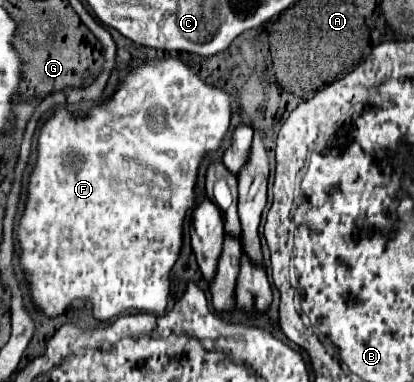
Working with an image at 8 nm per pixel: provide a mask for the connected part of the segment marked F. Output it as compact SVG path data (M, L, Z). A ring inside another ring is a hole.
M177 58L145 62L139 68L131 70L125 82L121 84L121 88L113 94L109 102L103 104L102 101L94 104L84 115L67 112L65 108L57 108L57 112L41 128L39 144L37 144L37 154L39 154L37 166L29 178L27 208L21 218L21 224L16 229L17 240L21 244L21 266L29 278L28 295L31 301L35 302L47 316L63 314L63 310L67 310L77 300L91 304L93 316L97 320L109 320L125 312L163 314L167 308L167 298L169 298L169 272L175 260L179 258L179 250L181 250L183 218L195 200L195 178L197 178L197 168L201 164L201 156L209 150L219 148L221 140L227 134L229 120L231 120L229 94L205 84L195 72L191 72L191 68L185 62Z

